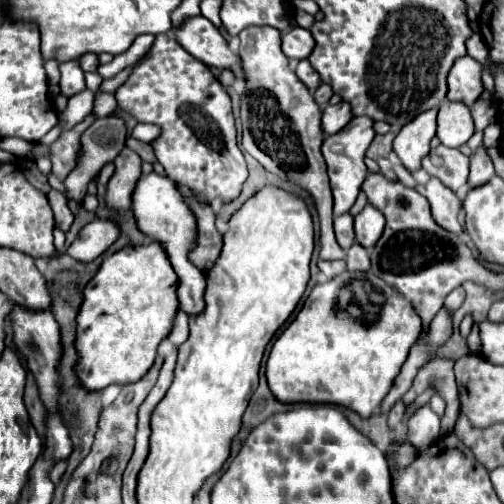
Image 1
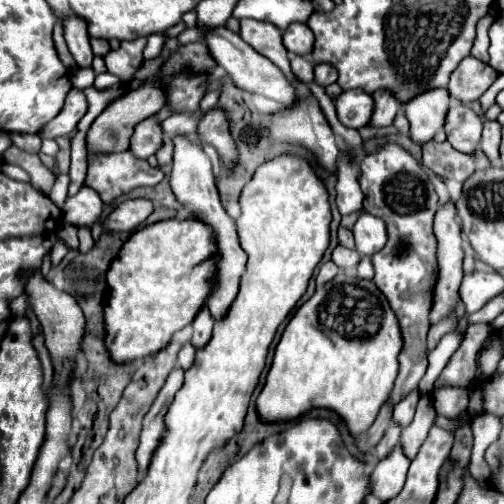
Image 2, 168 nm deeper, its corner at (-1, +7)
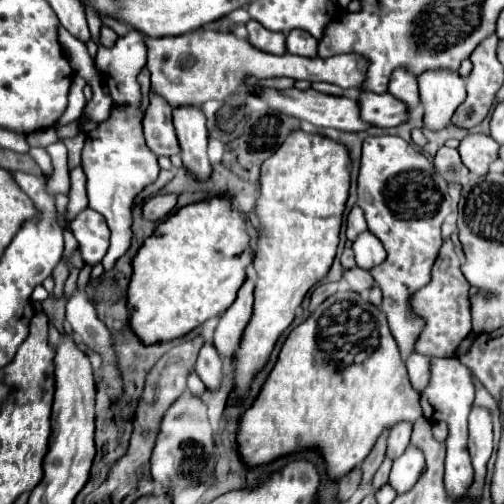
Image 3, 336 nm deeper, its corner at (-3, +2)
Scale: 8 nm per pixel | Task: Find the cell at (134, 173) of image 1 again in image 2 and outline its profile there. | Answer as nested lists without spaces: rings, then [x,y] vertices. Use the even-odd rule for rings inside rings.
[[[143,120],[135,126],[129,150],[133,152],[133,156],[147,160],[151,154],[157,152],[161,140],[163,140],[163,132],[159,128],[159,120]]]

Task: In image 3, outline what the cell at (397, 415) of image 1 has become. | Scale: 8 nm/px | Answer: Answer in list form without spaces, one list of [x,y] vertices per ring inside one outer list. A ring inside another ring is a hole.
[[[385,459],[383,463],[381,463],[381,467],[377,469],[377,473],[375,473],[375,477],[373,477],[373,487],[375,487],[375,491],[377,489],[381,489],[387,481],[389,481],[389,471],[391,471],[391,459]]]

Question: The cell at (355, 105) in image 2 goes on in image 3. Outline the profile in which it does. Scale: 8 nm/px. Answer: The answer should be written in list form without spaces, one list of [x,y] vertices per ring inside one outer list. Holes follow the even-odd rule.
[[[361,91],[359,103],[361,103],[361,117],[377,127],[397,127],[409,119],[407,105],[391,97],[391,93],[377,95],[371,91]]]

